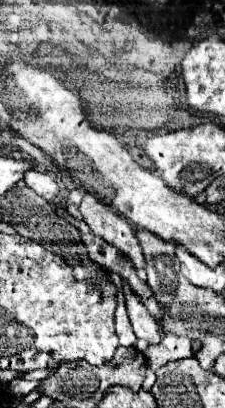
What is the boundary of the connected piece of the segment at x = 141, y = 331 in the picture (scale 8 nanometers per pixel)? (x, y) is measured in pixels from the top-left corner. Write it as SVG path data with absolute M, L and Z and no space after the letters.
M125 285L125 301L127 301L127 311L129 311L129 319L133 325L133 331L139 339L149 341L149 345L153 345L153 335L161 335L161 329L157 325L157 321L149 315L147 307L139 301L137 295L133 295L133 291L129 289L129 285Z

